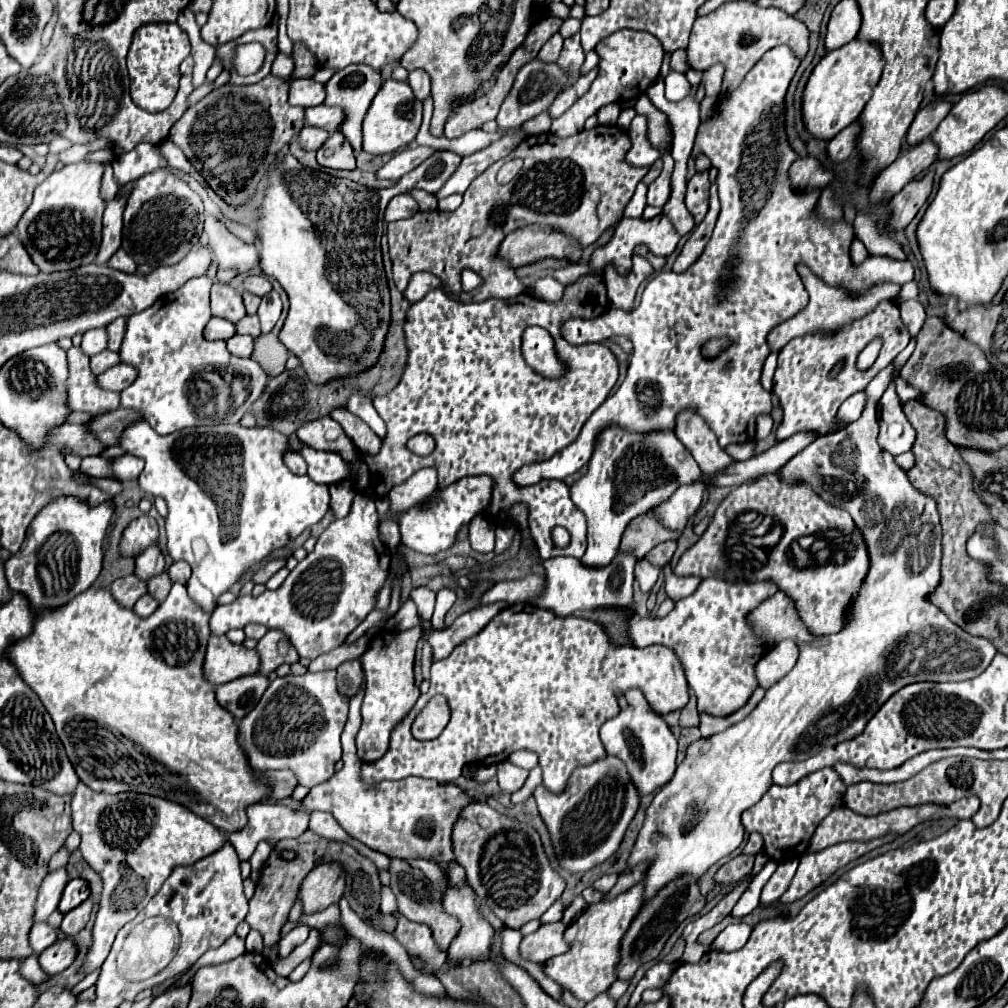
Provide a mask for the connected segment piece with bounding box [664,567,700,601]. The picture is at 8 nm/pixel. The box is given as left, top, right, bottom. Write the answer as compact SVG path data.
M668 567L664 569L664 589L672 601L678 601L678 599L694 593L698 583L700 583L700 579L696 579L696 577L676 577Z

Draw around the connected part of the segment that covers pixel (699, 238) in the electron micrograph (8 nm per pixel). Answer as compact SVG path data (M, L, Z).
M714 183L714 185L710 187L710 209L708 209L704 221L692 229L688 241L684 243L680 255L678 255L676 261L674 261L672 271L680 273L680 271L688 269L688 267L690 267L690 265L700 257L700 253L704 251L704 245L708 243L708 239L710 239L710 235L712 235L712 229L714 229L714 223L716 223L718 211L720 211L720 203L718 203L716 183Z

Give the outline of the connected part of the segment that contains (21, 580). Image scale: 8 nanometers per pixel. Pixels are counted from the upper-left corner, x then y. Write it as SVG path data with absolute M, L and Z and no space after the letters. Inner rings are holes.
M72 495L50 501L32 519L20 551L4 565L10 589L24 593L32 609L38 611L40 607L60 607L94 585L102 571L104 537L114 515L112 505L112 499L102 505L88 505Z

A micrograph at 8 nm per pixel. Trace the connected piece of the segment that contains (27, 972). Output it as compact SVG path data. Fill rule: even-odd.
M34 955L20 959L20 975L22 975L24 979L28 979L30 983L36 983L36 985L48 979L48 975L40 969L38 959L36 959Z

